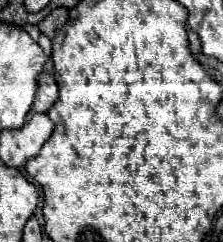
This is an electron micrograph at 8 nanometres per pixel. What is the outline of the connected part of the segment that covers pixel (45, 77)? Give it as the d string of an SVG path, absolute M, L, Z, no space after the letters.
M42 72L38 76L38 90L36 90L36 98L32 104L32 114L36 112L48 112L48 108L58 100L58 84L54 80L52 74Z

